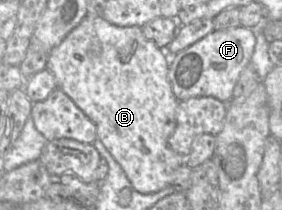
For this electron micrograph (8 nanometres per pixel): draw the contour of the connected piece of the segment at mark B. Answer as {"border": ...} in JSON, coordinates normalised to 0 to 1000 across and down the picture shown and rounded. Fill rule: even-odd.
{"border":[[[305,76],[181,238],[163,324],[191,357],[206,424],[241,452],[337,590],[344,657],[429,790],[475,905],[539,924],[606,881],[613,824],[656,757],[603,690],[635,481],[596,376],[599,276],[550,205],[514,181],[500,129],[418,129],[362,76]]]}

